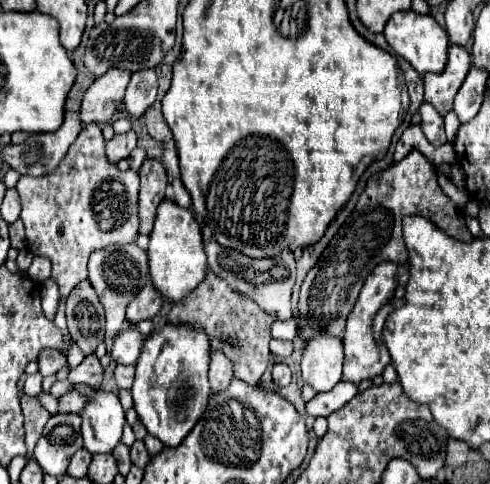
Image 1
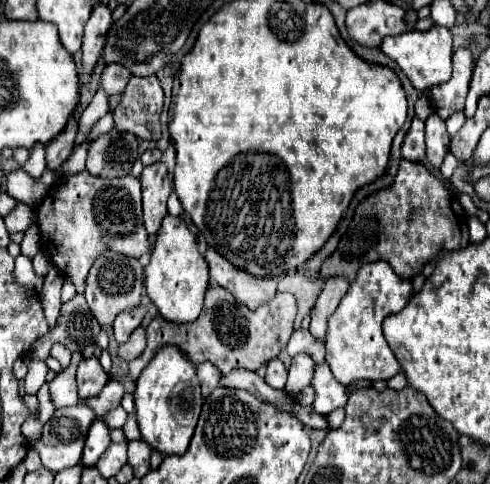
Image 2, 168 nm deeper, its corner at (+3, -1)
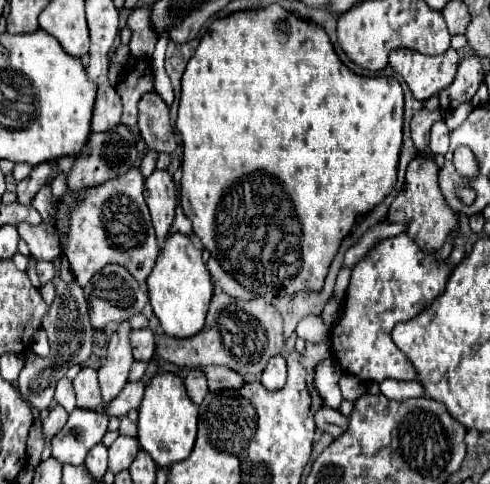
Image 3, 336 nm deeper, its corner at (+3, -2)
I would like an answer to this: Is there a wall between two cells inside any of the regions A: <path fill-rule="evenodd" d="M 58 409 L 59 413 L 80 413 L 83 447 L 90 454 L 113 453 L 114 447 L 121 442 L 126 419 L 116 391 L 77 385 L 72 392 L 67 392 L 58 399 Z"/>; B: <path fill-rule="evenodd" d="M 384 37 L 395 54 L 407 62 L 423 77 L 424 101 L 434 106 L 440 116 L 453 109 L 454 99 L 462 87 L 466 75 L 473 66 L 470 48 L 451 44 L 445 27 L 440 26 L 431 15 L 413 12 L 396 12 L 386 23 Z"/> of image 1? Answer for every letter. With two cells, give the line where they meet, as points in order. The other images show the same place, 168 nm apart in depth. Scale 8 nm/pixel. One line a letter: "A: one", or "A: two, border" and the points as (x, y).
A: two, border (75, 390), (80, 391), (88, 399), (81, 413)
B: two, border (451, 44), (447, 49), (447, 61), (444, 69), (437, 73), (429, 72), (422, 76)

